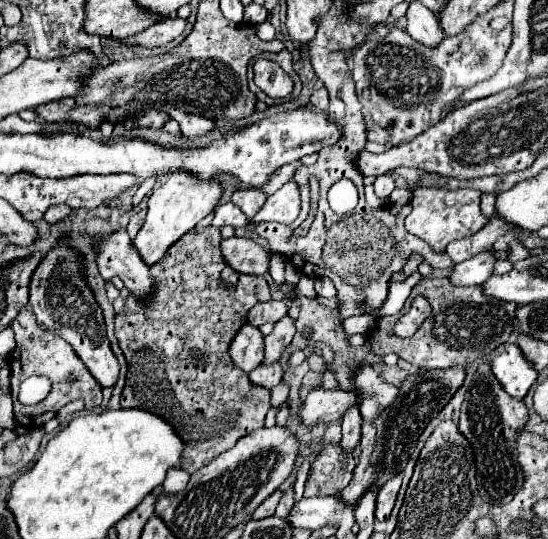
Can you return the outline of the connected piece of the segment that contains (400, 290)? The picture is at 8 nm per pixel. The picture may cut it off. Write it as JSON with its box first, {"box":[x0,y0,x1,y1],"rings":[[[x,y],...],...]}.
{"box":[365,271,423,317],"rings":[[[415,271],[415,273],[411,273],[411,275],[409,275],[405,281],[401,281],[401,283],[391,281],[391,283],[389,283],[389,291],[387,291],[387,299],[383,301],[383,305],[381,305],[381,307],[377,307],[377,309],[371,309],[371,311],[367,311],[367,309],[365,309],[365,313],[373,315],[373,317],[397,315],[397,313],[403,309],[403,305],[405,305],[407,297],[409,297],[411,287],[413,287],[413,285],[417,285],[421,279],[423,279],[423,277],[421,277],[421,273],[419,273],[419,271]]]}

